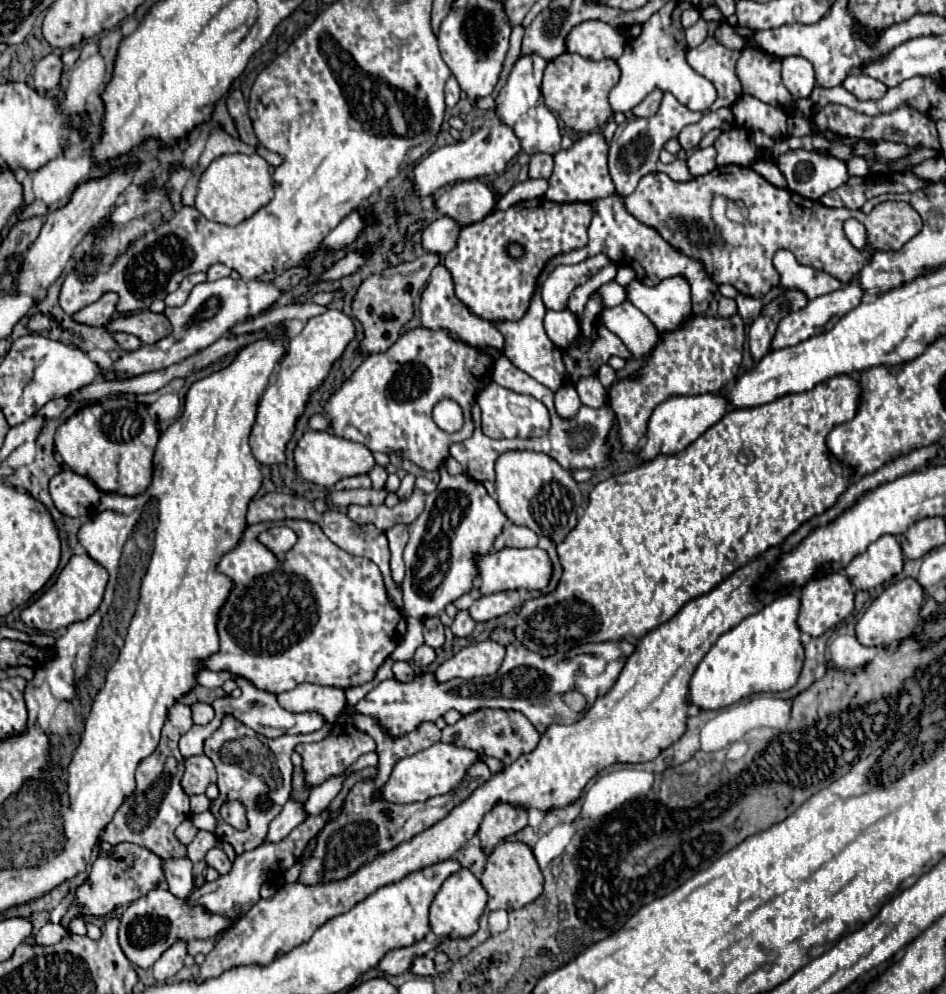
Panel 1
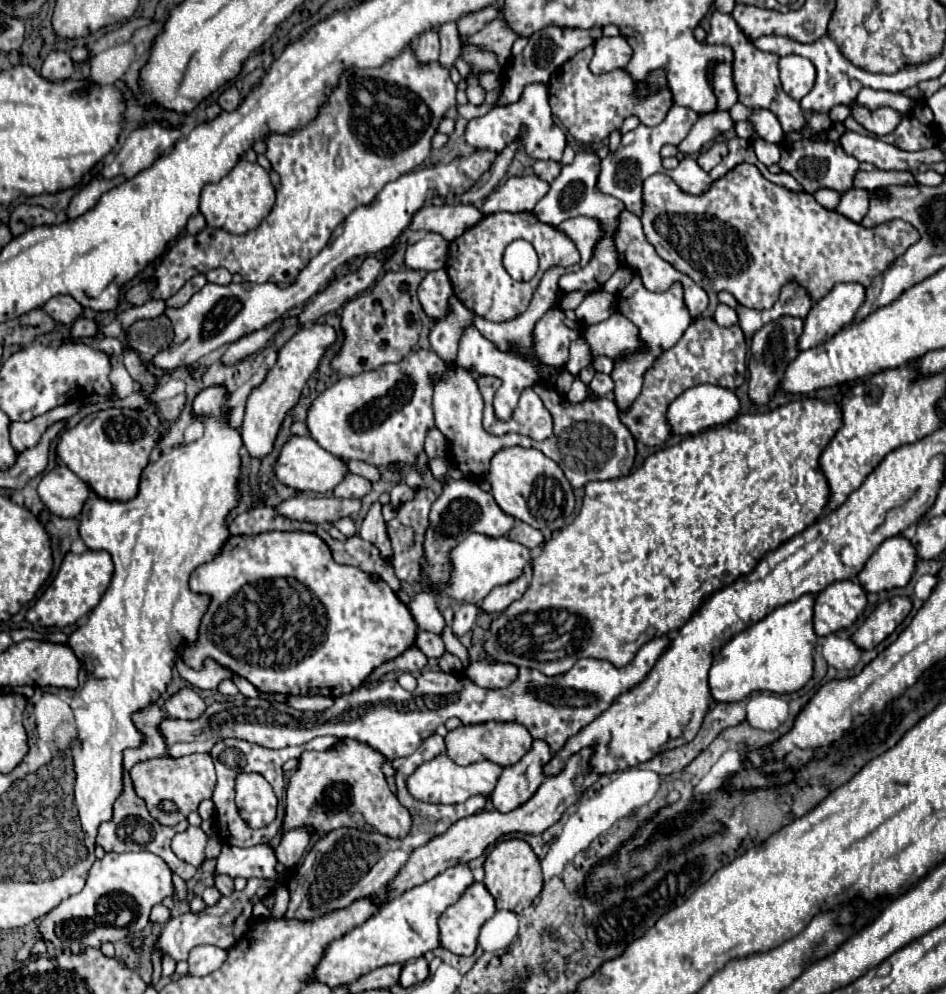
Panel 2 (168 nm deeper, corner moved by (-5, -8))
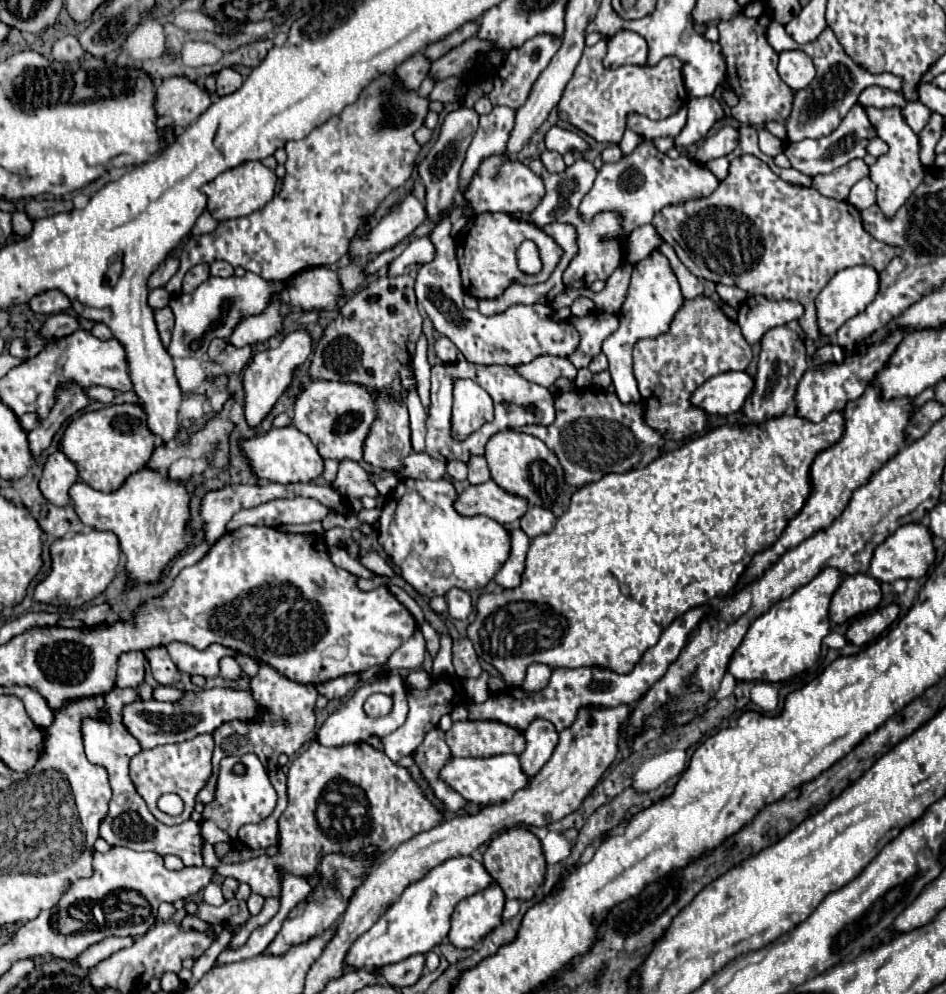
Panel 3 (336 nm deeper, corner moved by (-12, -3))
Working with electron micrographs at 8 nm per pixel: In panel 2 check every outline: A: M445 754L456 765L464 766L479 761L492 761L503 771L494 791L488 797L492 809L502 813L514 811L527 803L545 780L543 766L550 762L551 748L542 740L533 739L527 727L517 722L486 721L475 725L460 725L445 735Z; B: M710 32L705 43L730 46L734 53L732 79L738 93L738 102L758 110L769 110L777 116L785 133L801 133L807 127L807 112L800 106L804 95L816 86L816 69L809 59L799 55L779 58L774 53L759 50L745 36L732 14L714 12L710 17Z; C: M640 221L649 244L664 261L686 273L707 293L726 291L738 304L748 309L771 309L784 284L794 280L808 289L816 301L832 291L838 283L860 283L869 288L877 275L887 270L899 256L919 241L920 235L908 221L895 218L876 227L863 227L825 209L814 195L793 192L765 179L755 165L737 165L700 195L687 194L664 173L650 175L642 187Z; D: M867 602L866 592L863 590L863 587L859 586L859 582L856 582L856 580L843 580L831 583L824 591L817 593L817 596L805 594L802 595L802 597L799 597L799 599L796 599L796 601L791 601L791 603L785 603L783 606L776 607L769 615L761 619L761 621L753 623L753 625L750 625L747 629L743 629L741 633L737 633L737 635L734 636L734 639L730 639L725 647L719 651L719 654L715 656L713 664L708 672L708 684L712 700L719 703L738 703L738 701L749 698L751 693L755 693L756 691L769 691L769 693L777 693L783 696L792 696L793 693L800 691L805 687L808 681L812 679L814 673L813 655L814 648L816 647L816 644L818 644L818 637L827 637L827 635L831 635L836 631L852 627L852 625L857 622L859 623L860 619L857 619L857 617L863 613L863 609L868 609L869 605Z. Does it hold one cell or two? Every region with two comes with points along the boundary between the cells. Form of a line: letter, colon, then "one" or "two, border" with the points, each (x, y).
A: two, border (533, 739), (530, 749), (516, 763), (503, 768)
B: two, border (780, 58), (778, 60), (780, 85), (790, 96), (799, 101)
C: one
D: two, border (815, 596), (813, 600), (812, 627), (818, 636)

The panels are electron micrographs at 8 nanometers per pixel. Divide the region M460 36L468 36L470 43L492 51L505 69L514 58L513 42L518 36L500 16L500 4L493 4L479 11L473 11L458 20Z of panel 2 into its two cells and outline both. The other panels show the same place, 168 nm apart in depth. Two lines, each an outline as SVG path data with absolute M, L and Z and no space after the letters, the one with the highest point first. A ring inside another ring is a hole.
M493 4L479 11L473 11L458 20L458 30L460 36L471 36L482 31L487 23L500 16L500 4Z
M503 16L493 19L482 31L468 36L470 43L482 47L484 50L492 51L499 58L499 63L505 69L514 58L512 54L513 42L518 36L511 30L508 23L504 22Z

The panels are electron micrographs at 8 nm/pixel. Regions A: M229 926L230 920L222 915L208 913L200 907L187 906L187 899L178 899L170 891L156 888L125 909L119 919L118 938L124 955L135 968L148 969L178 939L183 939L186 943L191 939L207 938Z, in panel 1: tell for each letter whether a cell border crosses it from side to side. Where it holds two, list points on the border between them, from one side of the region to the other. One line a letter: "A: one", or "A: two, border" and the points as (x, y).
A: one

